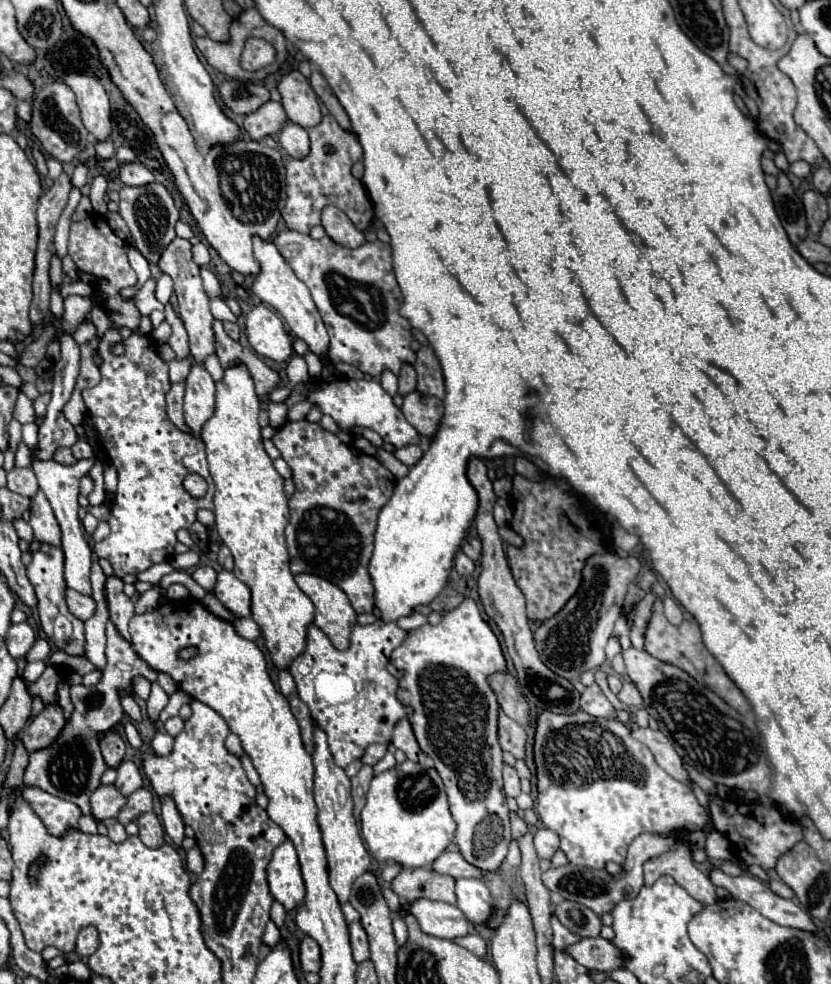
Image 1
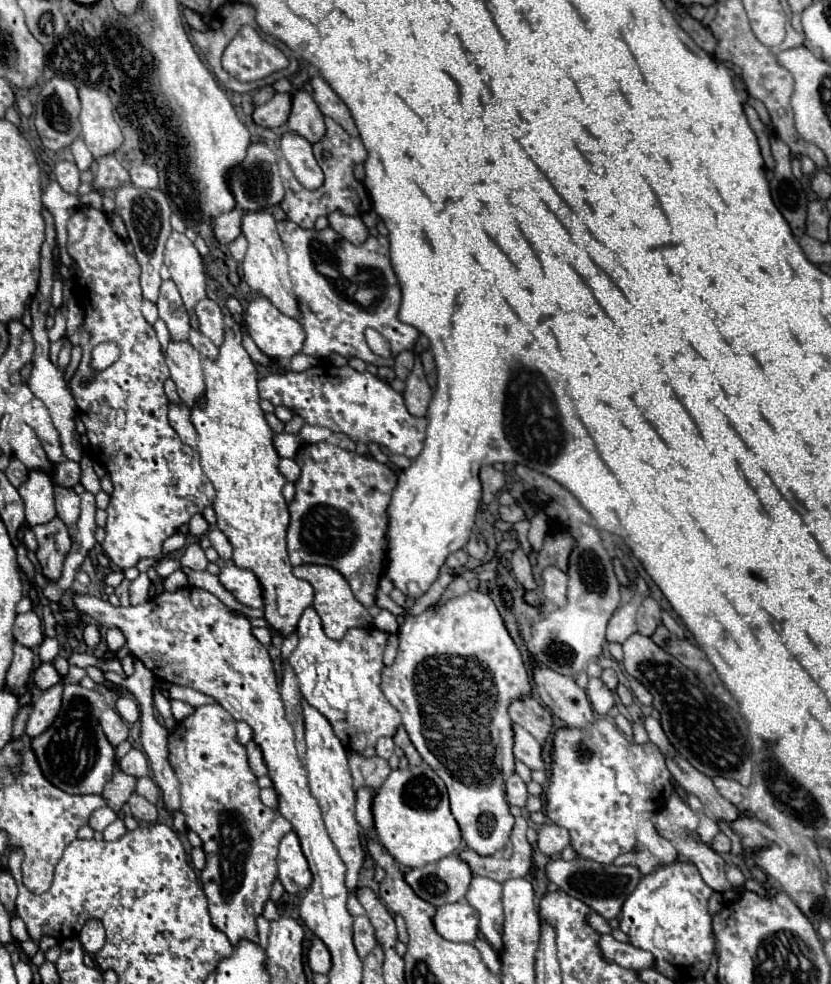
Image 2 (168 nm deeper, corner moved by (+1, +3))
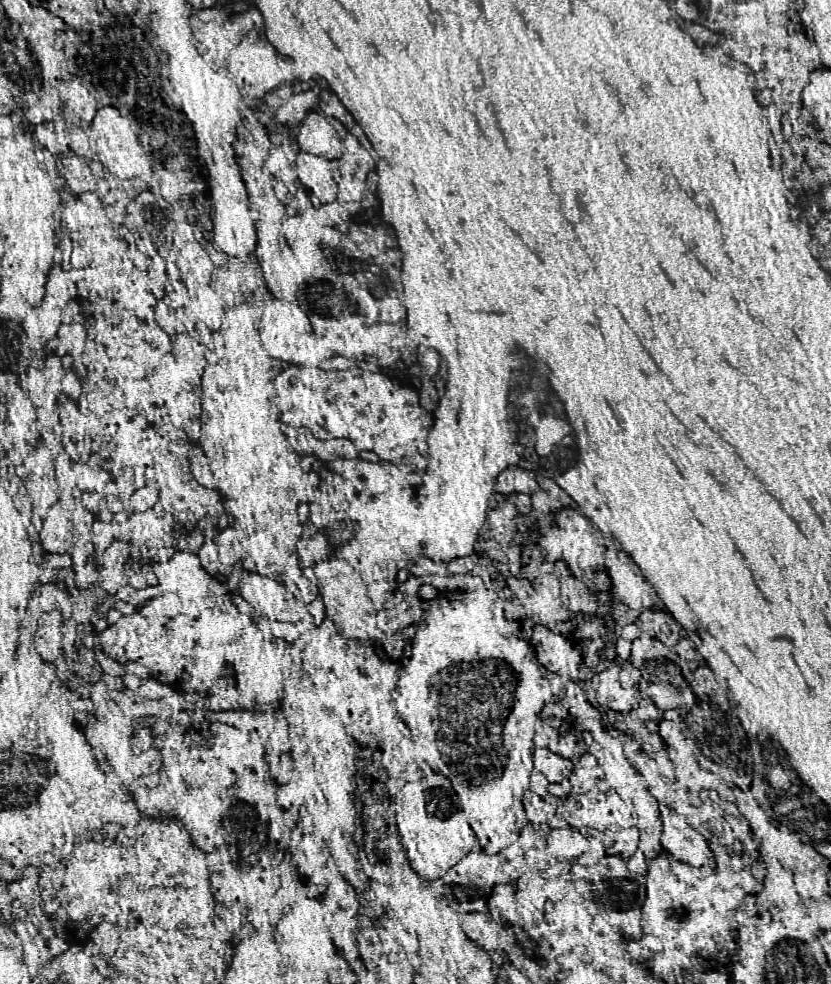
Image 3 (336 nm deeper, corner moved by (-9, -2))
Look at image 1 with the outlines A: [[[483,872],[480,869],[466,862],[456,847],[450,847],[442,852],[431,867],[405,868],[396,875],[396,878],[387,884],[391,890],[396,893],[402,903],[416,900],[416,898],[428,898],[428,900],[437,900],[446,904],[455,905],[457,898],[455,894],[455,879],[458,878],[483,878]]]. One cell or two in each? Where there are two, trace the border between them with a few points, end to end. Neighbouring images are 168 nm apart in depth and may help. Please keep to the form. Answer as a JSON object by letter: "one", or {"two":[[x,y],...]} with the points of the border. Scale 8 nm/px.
{"A":{"two":[[430,867],[442,874],[454,879]]}}

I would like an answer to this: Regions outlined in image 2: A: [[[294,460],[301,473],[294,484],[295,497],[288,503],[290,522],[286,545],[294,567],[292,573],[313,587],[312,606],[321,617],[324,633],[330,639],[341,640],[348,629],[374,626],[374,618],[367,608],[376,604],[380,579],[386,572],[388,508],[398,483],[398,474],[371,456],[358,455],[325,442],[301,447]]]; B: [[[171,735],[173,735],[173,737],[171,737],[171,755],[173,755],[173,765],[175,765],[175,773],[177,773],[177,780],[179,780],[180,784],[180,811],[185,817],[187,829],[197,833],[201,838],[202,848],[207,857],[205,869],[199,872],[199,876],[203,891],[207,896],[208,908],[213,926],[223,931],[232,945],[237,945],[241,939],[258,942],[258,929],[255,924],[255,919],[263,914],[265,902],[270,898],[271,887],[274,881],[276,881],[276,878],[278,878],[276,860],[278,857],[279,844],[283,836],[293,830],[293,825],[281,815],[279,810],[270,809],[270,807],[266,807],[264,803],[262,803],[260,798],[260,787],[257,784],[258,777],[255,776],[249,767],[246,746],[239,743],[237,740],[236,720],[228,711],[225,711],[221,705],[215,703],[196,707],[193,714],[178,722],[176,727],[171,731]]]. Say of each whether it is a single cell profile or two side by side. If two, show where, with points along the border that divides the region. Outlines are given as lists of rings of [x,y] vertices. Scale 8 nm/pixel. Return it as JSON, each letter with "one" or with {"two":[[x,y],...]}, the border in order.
{"A":{"two":[[294,567],[298,564],[306,563],[332,566],[346,580],[352,594],[366,608]]},"B":"one"}

